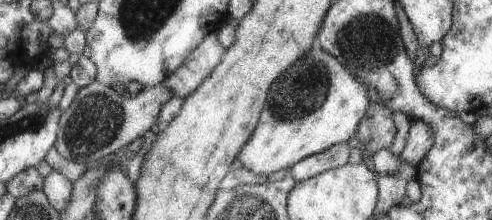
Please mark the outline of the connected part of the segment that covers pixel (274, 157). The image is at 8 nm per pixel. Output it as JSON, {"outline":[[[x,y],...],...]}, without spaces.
{"outline":[[[317,45],[312,46],[301,58],[297,58],[287,70],[283,70],[275,78],[275,82],[269,86],[269,92],[267,92],[257,126],[237,153],[236,164],[255,174],[267,176],[276,170],[288,170],[290,166],[297,164],[303,158],[348,140],[354,136],[359,120],[371,103],[368,89],[365,82],[351,76],[334,56]]]}

